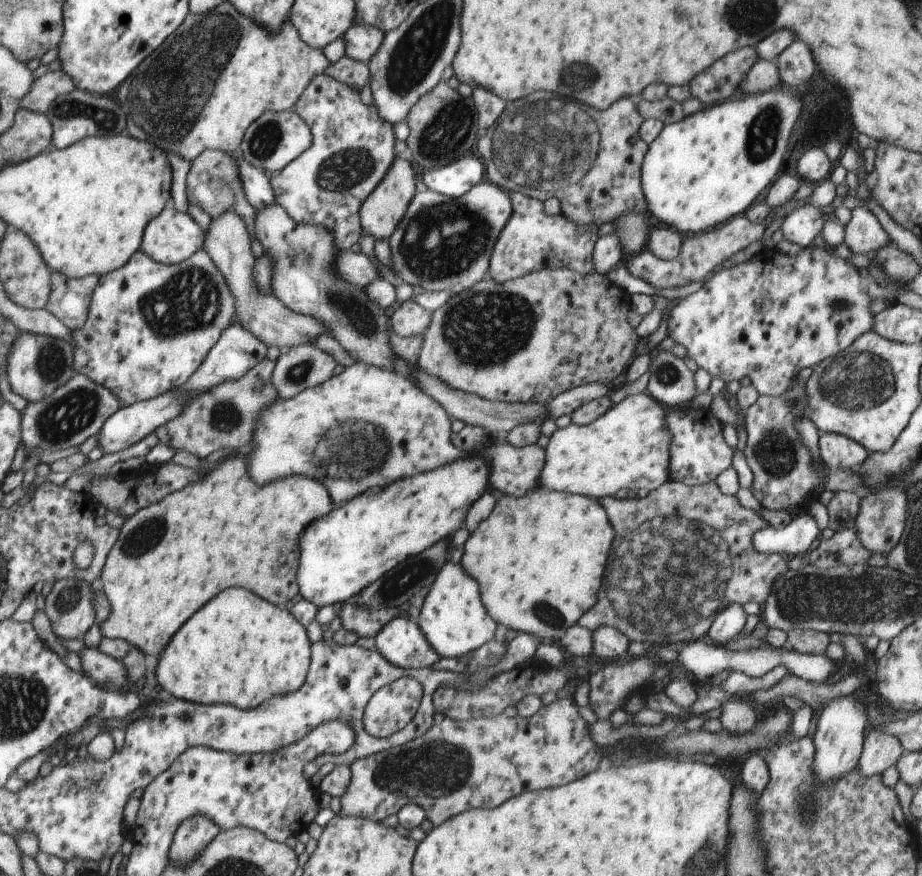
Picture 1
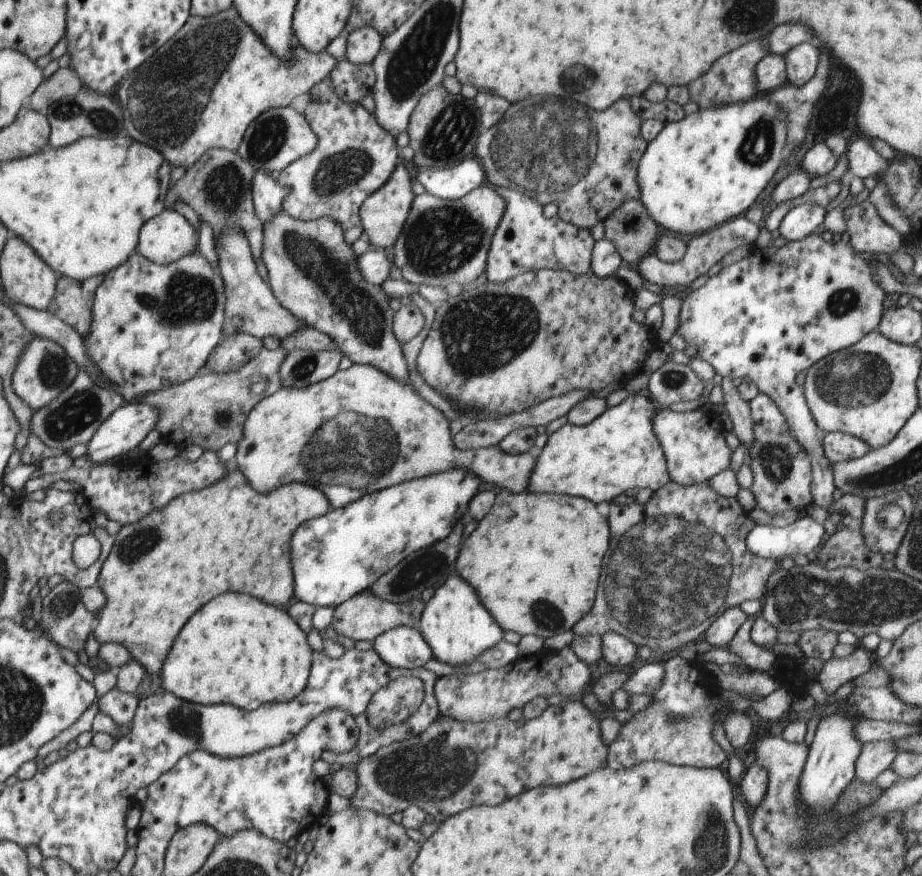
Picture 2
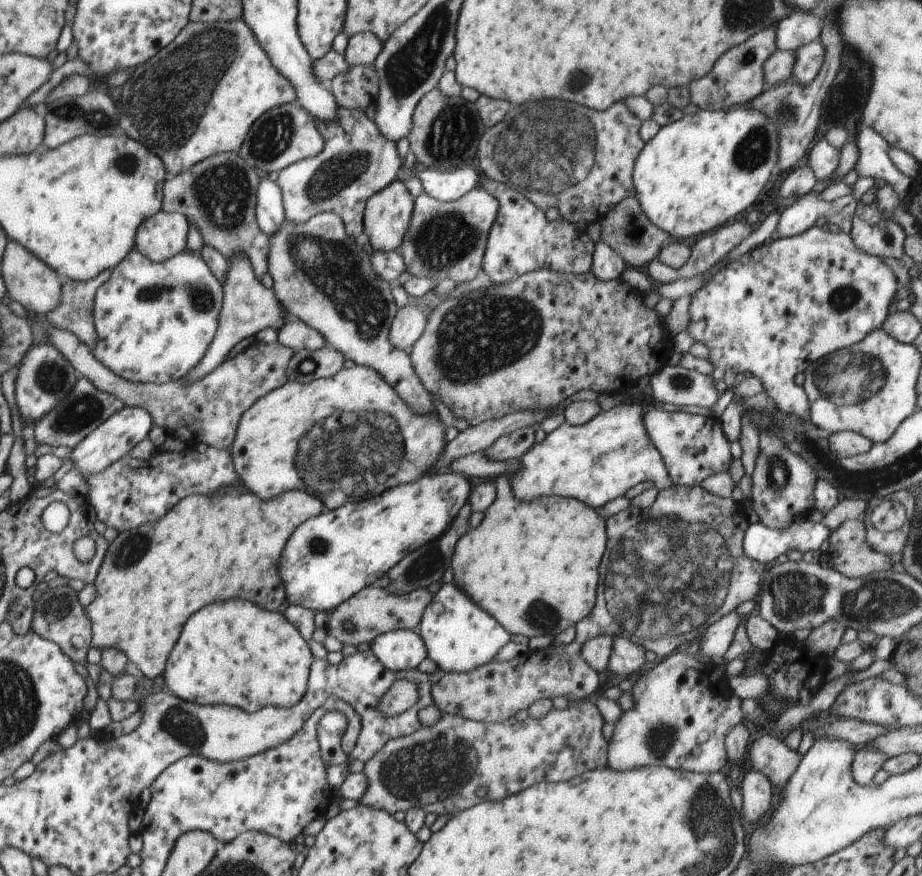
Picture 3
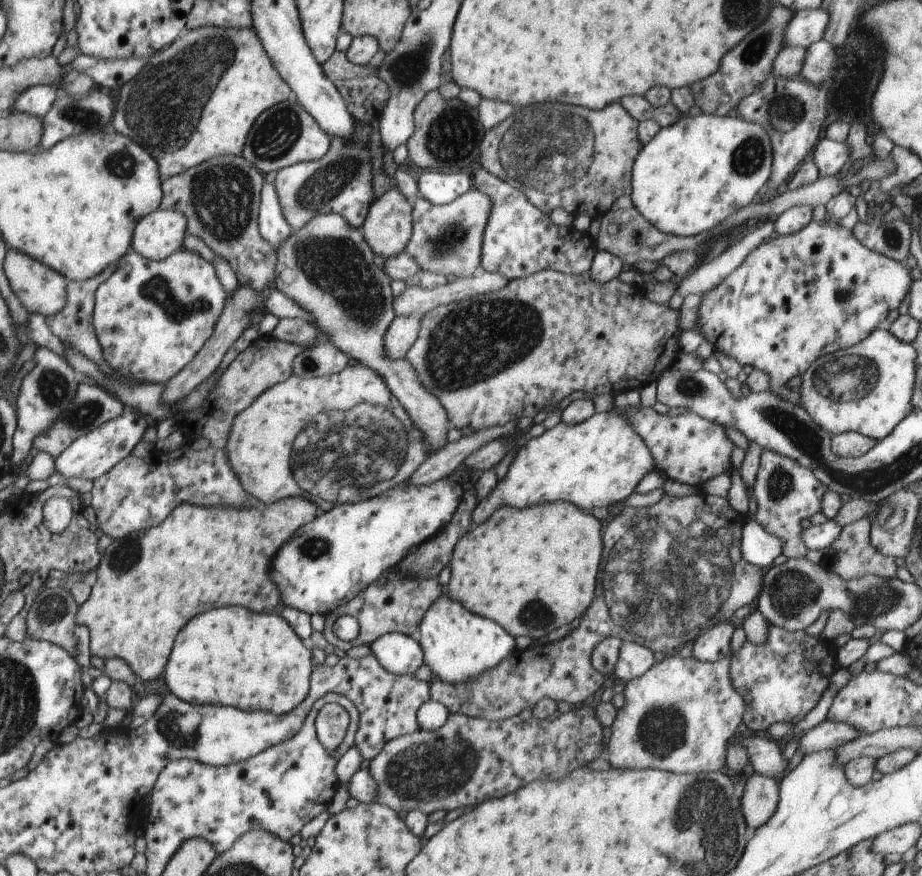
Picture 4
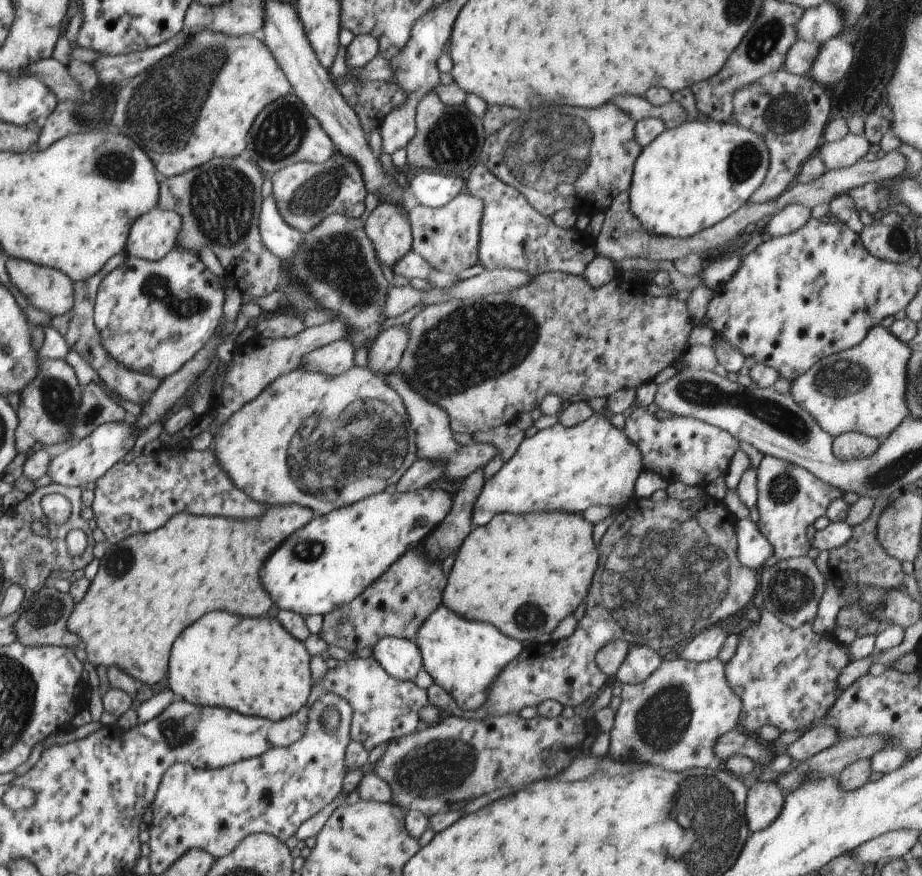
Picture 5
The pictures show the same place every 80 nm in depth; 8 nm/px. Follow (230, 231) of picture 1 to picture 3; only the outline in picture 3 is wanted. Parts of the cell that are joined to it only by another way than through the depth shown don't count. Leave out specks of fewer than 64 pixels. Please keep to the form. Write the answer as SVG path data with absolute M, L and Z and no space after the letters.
M244 253L234 255L229 262L226 278L223 280L223 305L219 316L219 325L204 358L181 379L184 384L194 382L205 377L217 366L220 366L228 357L228 354L238 342L255 336L264 328L275 328L278 332L287 321L289 316L285 316L285 310L276 298L273 289L262 285L257 279L256 273L252 268L251 262Z

